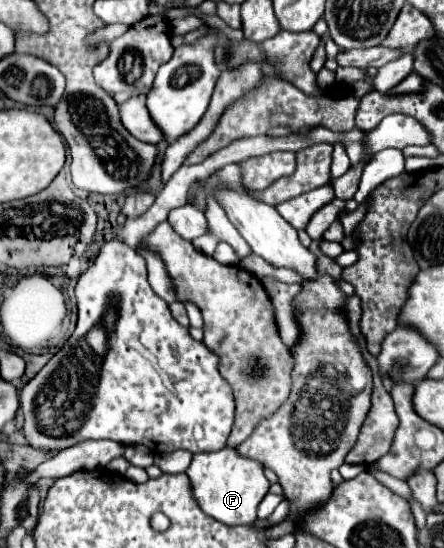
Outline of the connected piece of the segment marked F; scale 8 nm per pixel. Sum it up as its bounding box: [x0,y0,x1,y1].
[186,447,270,525]

